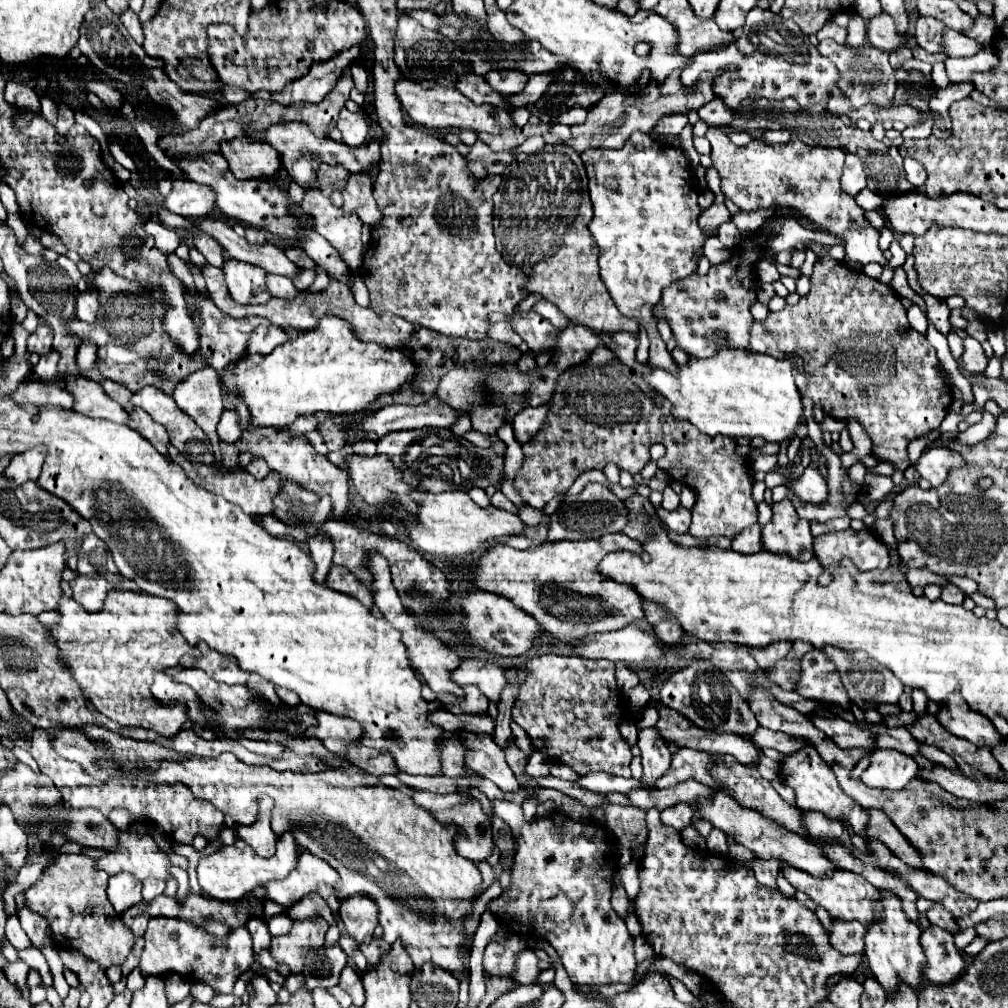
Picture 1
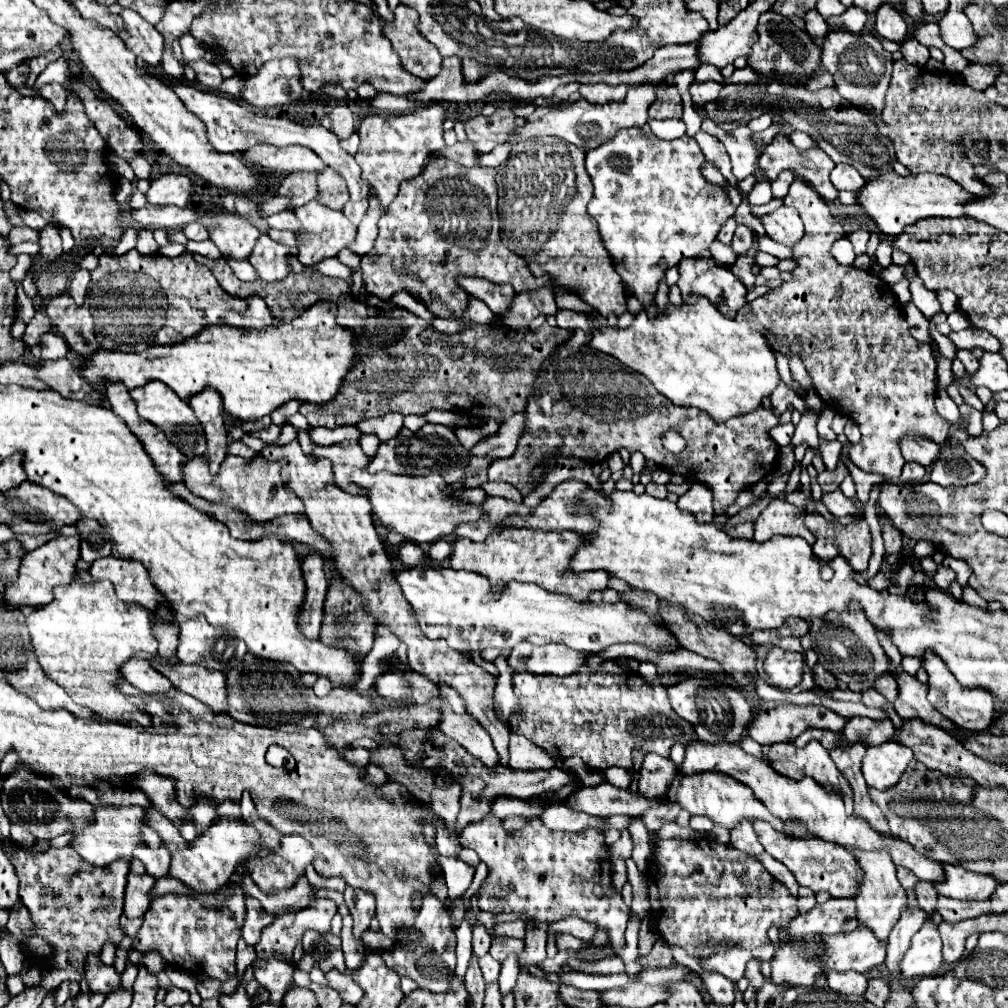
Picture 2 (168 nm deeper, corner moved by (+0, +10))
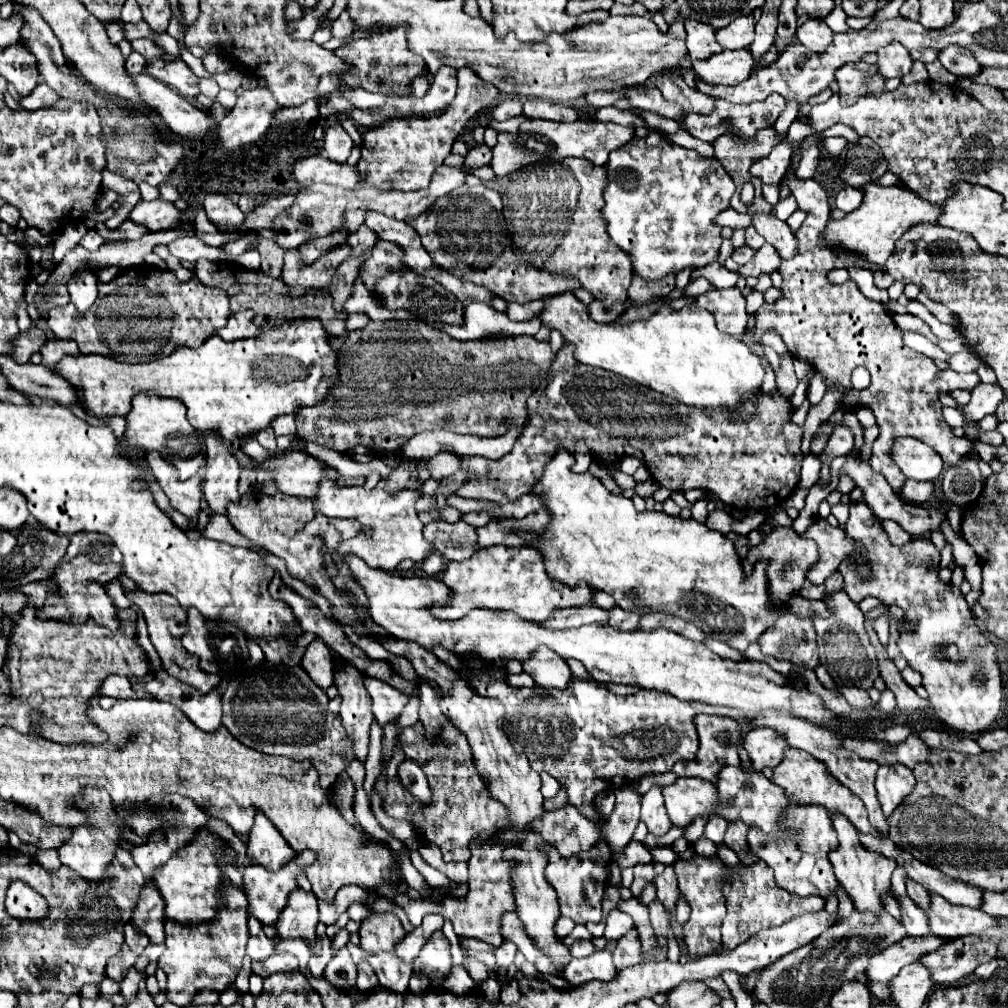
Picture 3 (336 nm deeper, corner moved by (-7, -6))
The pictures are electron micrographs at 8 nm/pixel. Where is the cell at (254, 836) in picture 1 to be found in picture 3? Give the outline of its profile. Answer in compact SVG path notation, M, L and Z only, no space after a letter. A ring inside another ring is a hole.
M263 812L255 814L255 824L249 830L247 838L247 860L251 866L263 866L267 870L281 868L289 858L293 858L295 852L289 848L289 844L279 836L277 828L271 824Z

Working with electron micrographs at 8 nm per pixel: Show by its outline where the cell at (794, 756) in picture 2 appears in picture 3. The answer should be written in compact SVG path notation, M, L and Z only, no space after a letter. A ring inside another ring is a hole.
M789 748L783 756L783 764L779 764L775 770L773 770L773 778L771 778L775 784L779 784L781 788L785 788L787 796L791 796L791 800L795 802L801 802L801 804L819 804L823 808L827 808L830 813L841 812L845 814L851 824L855 824L855 828L863 834L870 834L873 836L882 836L877 829L871 826L865 804L849 790L845 788L843 784L839 784L839 780L835 780L829 772L827 772L827 766L823 762L819 762L817 758L813 756L807 756L807 752L803 750L795 750L795 748Z

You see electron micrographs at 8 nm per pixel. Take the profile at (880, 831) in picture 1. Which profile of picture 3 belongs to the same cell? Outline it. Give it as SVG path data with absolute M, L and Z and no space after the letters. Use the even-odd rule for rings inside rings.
M767 710L767 712L761 712L755 720L755 726L757 728L775 728L777 732L785 732L783 736L787 736L787 742L789 746L793 748L799 748L799 750L805 750L809 754L813 754L817 760L825 762L827 770L841 782L845 784L855 796L859 796L869 812L869 822L873 828L877 828L881 834L887 834L889 832L889 826L887 826L887 820L885 820L885 814L883 810L879 808L879 800L875 796L875 772L879 768L879 764L871 762L871 760L863 760L859 756L855 756L853 752L847 752L845 748L841 748L841 740L837 736L833 736L833 732L827 732L825 728L819 728L819 726L811 726L809 722L805 720L799 720L795 716L789 716L787 712L777 712L777 710Z

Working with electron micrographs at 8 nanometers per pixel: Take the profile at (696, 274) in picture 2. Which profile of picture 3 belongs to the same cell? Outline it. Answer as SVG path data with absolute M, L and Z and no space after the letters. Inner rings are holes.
M737 286L725 290L715 288L705 294L699 294L695 304L699 308L709 310L715 316L717 328L721 332L727 332L731 336L743 336L747 326L747 310L745 298Z

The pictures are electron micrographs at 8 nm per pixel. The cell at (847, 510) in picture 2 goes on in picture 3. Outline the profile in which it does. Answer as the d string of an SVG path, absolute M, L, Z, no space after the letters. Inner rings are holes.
M863 502L851 504L845 534L859 540L869 556L869 578L863 578L863 584L845 584L849 598L859 602L865 596L877 596L885 606L897 604L903 608L907 620L917 626L915 634L903 634L899 638L899 650L909 666L923 676L923 686L929 692L929 702L937 718L963 734L985 732L1001 712L1003 686L999 662L989 648L989 640L975 626L975 618L961 592L937 578L939 550L929 538L911 540L903 548L891 546L881 522L871 516L871 510ZM941 644L955 644L961 658L943 660L939 656Z

